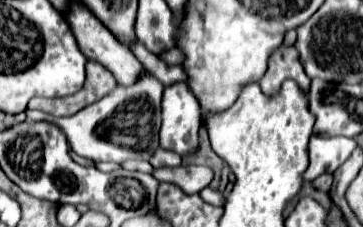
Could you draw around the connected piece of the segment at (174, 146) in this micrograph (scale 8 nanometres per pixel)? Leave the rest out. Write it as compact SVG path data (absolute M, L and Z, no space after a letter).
M179 81L163 91L161 147L179 155L197 149L197 131L201 127L201 107L189 87Z

